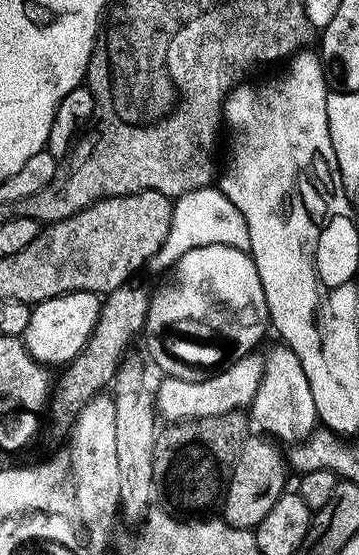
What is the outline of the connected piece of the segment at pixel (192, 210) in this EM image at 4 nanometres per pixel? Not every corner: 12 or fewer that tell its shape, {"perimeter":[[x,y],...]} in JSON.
{"perimeter":[[218,188],[174,199],[146,273],[202,246],[251,248],[245,216]]}

